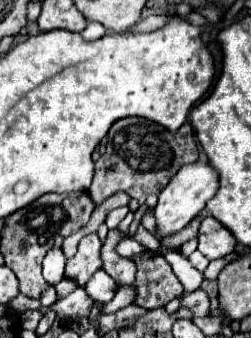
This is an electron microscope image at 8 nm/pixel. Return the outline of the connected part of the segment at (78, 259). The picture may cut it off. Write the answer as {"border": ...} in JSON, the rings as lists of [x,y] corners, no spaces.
{"border":[[[93,232],[79,242],[77,254],[71,260],[67,260],[65,276],[77,280],[79,286],[85,286],[91,274],[99,268],[101,268],[101,240]]]}

